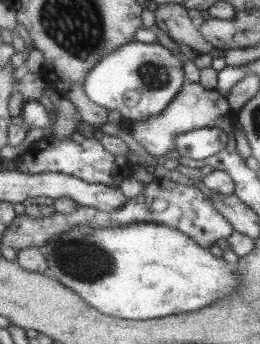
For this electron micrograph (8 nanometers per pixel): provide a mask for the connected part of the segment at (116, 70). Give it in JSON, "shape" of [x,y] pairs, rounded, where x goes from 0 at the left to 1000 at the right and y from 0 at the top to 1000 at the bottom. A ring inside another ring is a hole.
{"shape":[[[512,113],[450,145],[400,160],[342,201],[319,233],[319,262],[358,302],[415,323],[454,323],[469,349],[550,358],[577,337],[615,334],[654,291],[685,270],[712,238],[700,189],[681,157],[631,140],[608,122],[546,125]]]}

